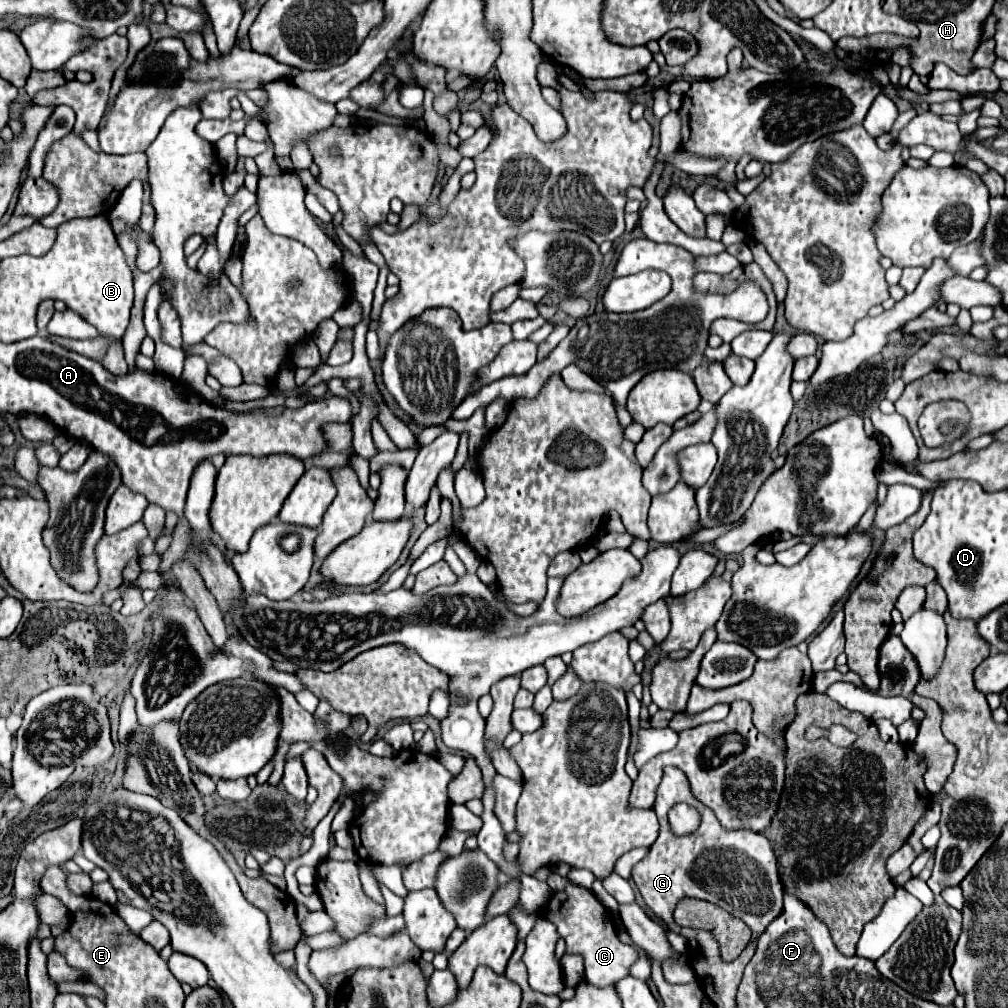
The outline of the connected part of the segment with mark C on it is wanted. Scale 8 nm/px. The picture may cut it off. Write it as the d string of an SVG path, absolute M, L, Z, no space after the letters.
M572 881L566 883L564 891L552 893L552 897L548 899L546 907L542 911L526 911L522 909L522 905L518 903L514 909L510 909L508 917L512 919L512 923L518 927L518 939L524 941L524 937L534 929L534 925L538 923L538 919L546 919L552 921L560 933L560 937L566 941L566 953L576 953L582 955L584 959L584 979L592 985L598 987L606 987L606 985L614 985L618 983L622 977L628 975L630 965L636 961L636 949L622 943L618 939L618 933L610 921L610 917L606 915L606 911L602 911L602 905L596 905L594 893L582 885L576 885Z

